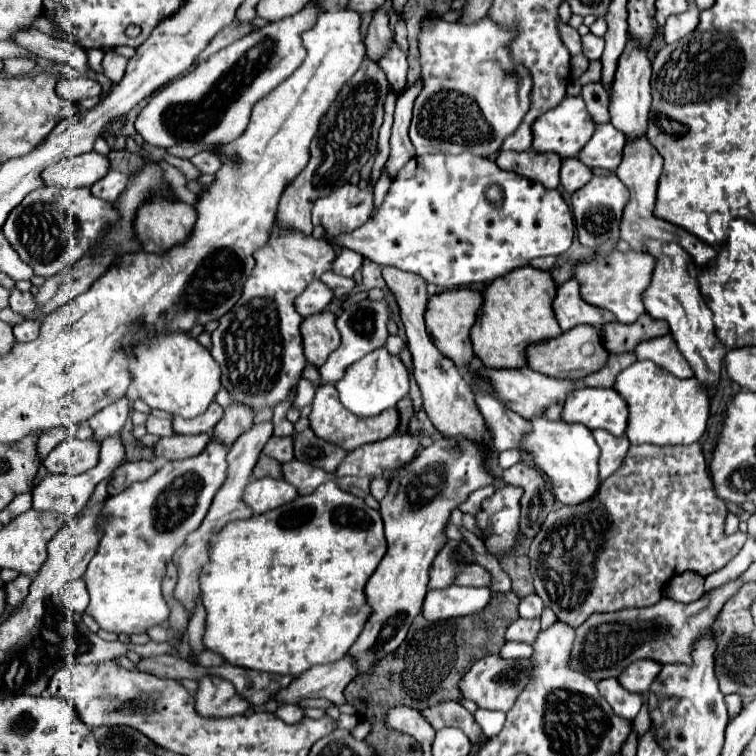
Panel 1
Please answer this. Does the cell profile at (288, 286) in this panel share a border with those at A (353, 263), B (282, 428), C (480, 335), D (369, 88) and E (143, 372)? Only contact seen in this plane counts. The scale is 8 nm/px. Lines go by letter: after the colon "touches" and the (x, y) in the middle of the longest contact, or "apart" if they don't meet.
A: touches (334, 259)
B: touches (285, 400)
C: apart
D: touches (292, 229)
E: touches (218, 366)

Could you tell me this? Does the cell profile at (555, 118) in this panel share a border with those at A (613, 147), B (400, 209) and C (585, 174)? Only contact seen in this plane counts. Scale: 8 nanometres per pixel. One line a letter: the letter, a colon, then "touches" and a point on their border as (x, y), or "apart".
A: touches (588, 141)
B: apart
C: touches (570, 157)

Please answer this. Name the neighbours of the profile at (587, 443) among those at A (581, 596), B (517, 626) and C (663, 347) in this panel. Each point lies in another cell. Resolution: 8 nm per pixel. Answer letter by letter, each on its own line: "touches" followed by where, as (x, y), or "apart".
A: touches (585, 500)
B: apart
C: apart

